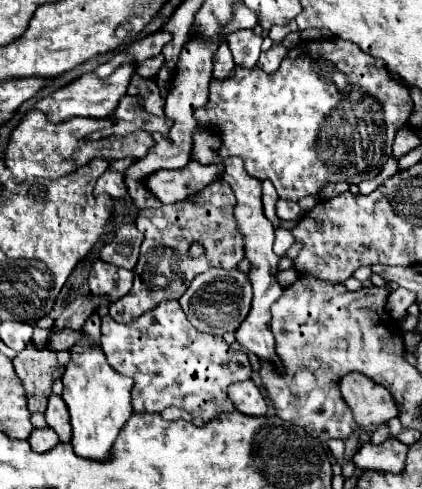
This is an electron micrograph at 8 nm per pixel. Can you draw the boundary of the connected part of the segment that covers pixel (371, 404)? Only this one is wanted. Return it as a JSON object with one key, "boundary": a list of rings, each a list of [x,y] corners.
{"boundary":[[[348,373],[336,385],[360,427],[380,427],[398,415],[396,403],[388,389],[362,373]]]}

